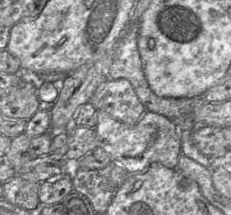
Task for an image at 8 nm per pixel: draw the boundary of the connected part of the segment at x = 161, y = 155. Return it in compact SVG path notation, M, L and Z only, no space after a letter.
M102 110L96 111L96 117L97 124L94 130L98 146L130 174L143 172L152 164L161 164L170 169L177 166L179 156L182 154L180 133L178 126L169 118L146 111L136 124L127 125Z

